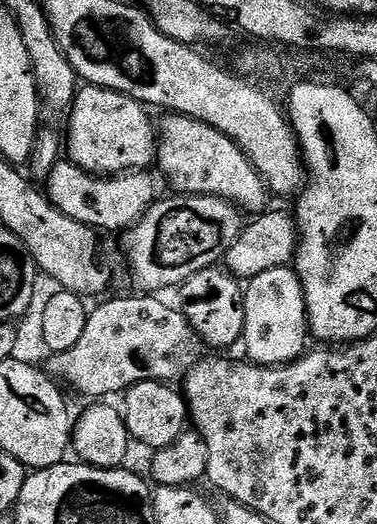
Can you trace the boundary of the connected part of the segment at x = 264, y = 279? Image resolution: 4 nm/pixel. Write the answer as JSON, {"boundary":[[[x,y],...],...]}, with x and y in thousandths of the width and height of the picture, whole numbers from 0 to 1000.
{"boundary":[[[777,510],[698,517],[698,525],[658,531],[645,552],[650,578],[650,641],[645,660],[660,672],[658,687],[674,697],[769,697],[809,679],[814,660],[825,651],[820,634],[820,603],[809,592],[809,550],[788,529],[788,515]]]}

